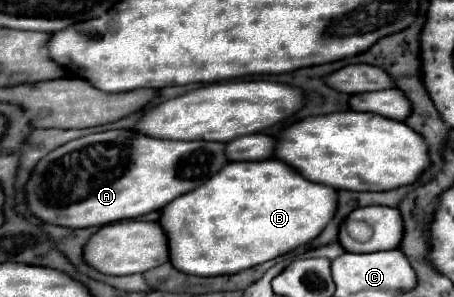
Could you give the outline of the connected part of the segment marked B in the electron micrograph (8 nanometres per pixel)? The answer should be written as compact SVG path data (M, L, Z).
M269 158L261 162L231 162L209 178L203 186L181 194L161 210L159 224L167 234L171 264L195 276L221 276L237 274L267 260L273 260L301 244L311 242L333 218L337 208L337 190L313 184L301 174L291 170L291 166L281 160Z

